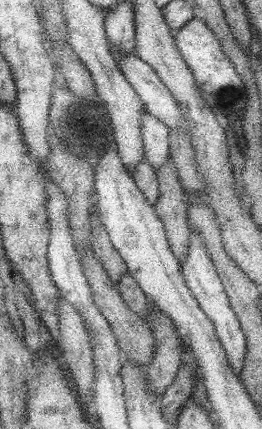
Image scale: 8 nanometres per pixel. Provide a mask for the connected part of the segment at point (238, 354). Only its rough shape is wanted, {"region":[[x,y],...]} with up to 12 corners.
{"region":[[200,237],[179,269],[239,379],[245,336]]}

